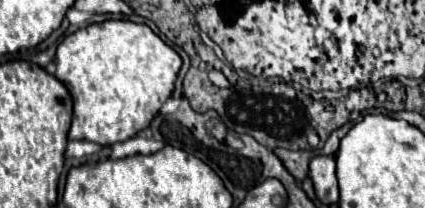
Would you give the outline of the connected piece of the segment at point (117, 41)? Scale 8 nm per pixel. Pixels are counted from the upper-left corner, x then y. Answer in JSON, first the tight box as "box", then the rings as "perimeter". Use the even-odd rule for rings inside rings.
{"box":[56,20,182,146],"perimeter":[[[108,20],[102,24],[90,24],[74,34],[66,36],[56,50],[56,78],[70,90],[74,100],[74,118],[68,138],[90,140],[100,146],[112,146],[136,136],[148,128],[160,106],[170,98],[174,82],[178,78],[182,60],[176,50],[162,42],[148,26],[128,20]]]}

